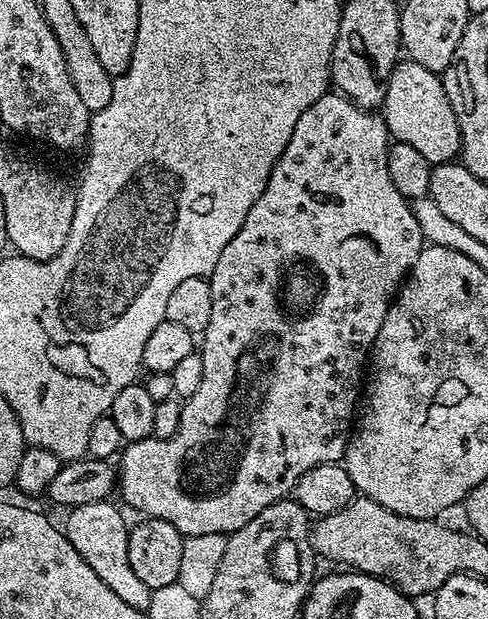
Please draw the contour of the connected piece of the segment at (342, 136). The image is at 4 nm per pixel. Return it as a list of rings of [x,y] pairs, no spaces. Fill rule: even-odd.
[[[338,92],[323,94],[321,100],[309,104],[309,108],[305,108],[305,112],[301,112],[301,120],[297,120],[297,124],[293,128],[293,136],[289,136],[289,144],[285,144],[285,152],[281,152],[281,156],[277,160],[277,164],[265,184],[265,192],[261,192],[261,196],[257,196],[253,208],[249,208],[249,216],[245,216],[245,224],[241,224],[241,232],[237,232],[237,236],[233,236],[233,240],[229,240],[229,244],[225,244],[225,252],[221,252],[221,260],[217,260],[217,268],[213,268],[213,272],[211,273],[209,281],[211,283],[211,295],[213,296],[213,316],[209,316],[209,324],[204,328],[201,335],[201,353],[203,363],[205,364],[205,376],[201,376],[201,388],[197,388],[197,392],[193,392],[193,396],[183,402],[181,424],[177,424],[177,432],[173,432],[173,436],[169,436],[168,438],[152,436],[150,438],[142,438],[136,442],[128,442],[121,451],[121,457],[117,462],[117,490],[118,493],[123,493],[124,500],[133,509],[140,510],[140,515],[165,520],[169,524],[173,524],[173,528],[177,528],[179,533],[184,536],[189,534],[226,534],[230,536],[233,531],[240,530],[242,526],[249,524],[249,520],[253,520],[253,516],[257,516],[257,512],[269,508],[269,504],[284,501],[294,491],[297,480],[301,475],[309,472],[309,468],[313,468],[317,464],[325,464],[326,462],[339,462],[342,459],[344,452],[347,451],[347,440],[353,429],[353,419],[357,414],[357,403],[361,398],[361,383],[365,378],[365,367],[369,362],[371,347],[375,345],[377,332],[381,332],[381,324],[385,320],[387,310],[391,307],[391,303],[401,283],[406,279],[408,270],[411,269],[411,265],[417,260],[417,256],[421,253],[425,245],[425,239],[421,232],[421,224],[417,224],[417,216],[413,216],[413,212],[411,211],[411,202],[405,196],[401,196],[401,192],[397,192],[397,187],[393,185],[393,180],[389,177],[389,164],[387,163],[388,145],[389,135],[382,113],[361,108],[356,102],[350,102],[345,95]],[[347,190],[375,190],[375,214],[387,214],[387,290],[379,290],[379,226],[371,226],[371,206],[359,206],[359,194],[347,194]],[[298,254],[304,254],[305,257],[311,258],[312,264],[319,269],[319,274],[323,277],[323,295],[320,296],[319,303],[312,308],[311,315],[308,318],[299,318],[296,322],[290,322],[283,315],[282,308],[279,307],[279,273],[282,272],[283,265],[286,262],[293,261]]]

